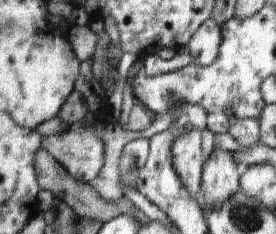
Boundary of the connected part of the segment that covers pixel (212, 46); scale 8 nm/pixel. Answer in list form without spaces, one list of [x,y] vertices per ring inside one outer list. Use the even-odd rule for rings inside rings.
[[[209,18],[195,31],[193,38],[187,43],[185,51],[191,53],[191,64],[207,67],[219,53],[219,45],[223,39],[221,25]]]

